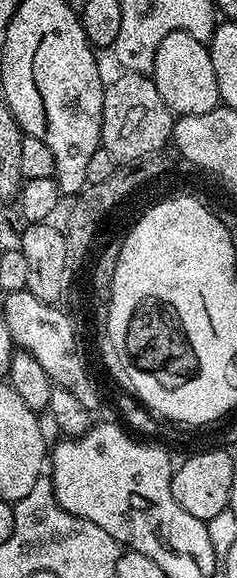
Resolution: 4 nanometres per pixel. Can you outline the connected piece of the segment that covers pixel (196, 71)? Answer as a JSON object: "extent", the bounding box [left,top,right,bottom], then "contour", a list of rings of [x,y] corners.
{"extent":[153,31,220,116],"contour":[[[174,31],[157,45],[153,80],[161,99],[176,116],[209,113],[220,106],[217,89],[217,73],[213,73],[213,61],[208,44],[197,41],[184,31]]]}

